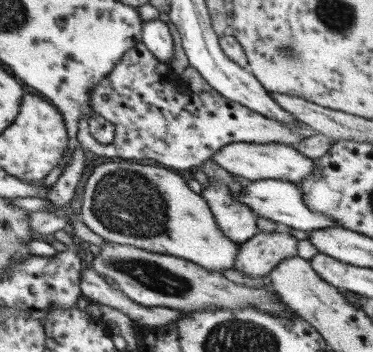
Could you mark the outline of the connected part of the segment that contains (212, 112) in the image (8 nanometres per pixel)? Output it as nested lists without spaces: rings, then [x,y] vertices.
[[[141,41],[126,50],[115,68],[90,92],[90,107],[113,123],[115,138],[109,144],[96,141],[88,130],[88,116],[81,115],[75,136],[81,146],[107,158],[155,160],[157,164],[180,173],[213,158],[227,144],[281,142],[294,146],[301,139],[319,134],[304,123],[299,130],[291,130],[278,120],[229,100],[215,90],[192,91],[180,79],[176,66],[161,63]]]

